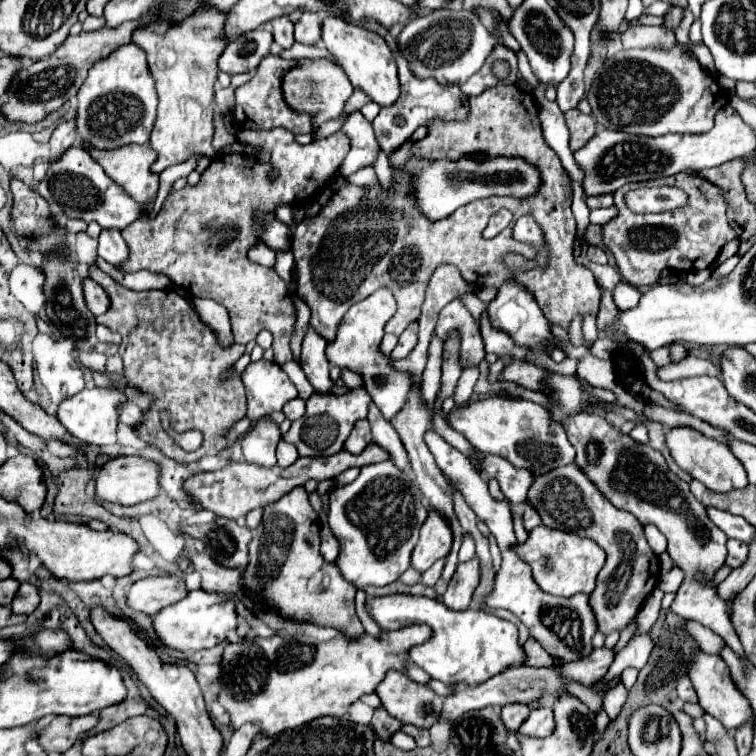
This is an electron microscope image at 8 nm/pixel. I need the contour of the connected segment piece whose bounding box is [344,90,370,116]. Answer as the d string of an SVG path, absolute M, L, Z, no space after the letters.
M354 90L352 92L352 96L346 100L346 104L344 104L344 114L348 116L348 114L352 114L352 112L356 112L356 110L360 110L364 104L368 104L370 102L370 98L364 94L364 92L358 92L358 90Z

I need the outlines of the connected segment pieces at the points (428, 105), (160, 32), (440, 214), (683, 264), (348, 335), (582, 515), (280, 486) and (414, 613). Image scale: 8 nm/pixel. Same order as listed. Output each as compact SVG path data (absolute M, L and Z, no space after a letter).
M330 6L328 10L330 10L328 16L342 18L342 20L346 20L346 22L352 22L352 24L356 24L356 26L362 26L362 28L366 28L366 30L372 30L372 32L380 34L380 36L386 40L386 44L390 46L390 50L394 52L394 56L396 56L398 74L400 74L400 84L402 84L402 96L400 96L398 104L394 104L394 108L380 108L380 114L378 114L378 116L374 118L374 122L372 122L374 132L376 132L376 138L378 138L378 142L382 144L382 152L384 152L388 158L398 150L398 146L402 146L402 144L412 136L412 132L414 132L418 126L424 126L428 120L432 120L432 118L464 120L464 116L468 116L468 108L466 108L468 96L462 94L458 86L442 86L442 84L438 84L434 78L426 78L426 80L418 78L418 76L410 70L406 58L400 54L398 42L396 42L396 38L390 34L388 28L384 28L384 26L378 24L376 20L360 20L360 22L356 22L356 20L352 20L344 10L334 10L332 6Z
M158 2L150 8L150 14L156 14L154 24L136 30L132 42L138 44L148 58L148 70L156 84L158 94L158 114L150 134L150 146L156 150L158 158L150 166L154 174L160 174L168 166L186 162L192 154L214 156L212 148L214 136L214 82L218 76L218 58L226 48L226 40L218 36L218 28L222 28L222 12L194 12L190 20L182 24L166 24L162 18L162 10L172 2Z
M412 156L400 166L400 172L410 176L416 206L420 214L430 222L442 220L450 216L456 208L466 206L480 198L490 196L530 198L540 190L542 184L538 168L520 156L486 156L478 160L472 160L472 157L463 157L460 160L426 160Z
M674 174L668 178L658 178L652 182L644 182L644 186L676 186L688 192L690 208L674 210L674 212L658 212L658 214L636 214L632 212L624 196L628 190L638 184L626 184L616 192L616 206L620 214L604 226L604 244L610 248L614 258L618 260L618 270L622 278L632 286L654 286L664 268L690 272L710 268L716 260L720 248L736 238L736 232L730 228L726 220L728 200L720 186L700 178L698 174Z
M386 286L378 288L378 292L368 296L364 302L354 304L346 312L346 316L338 328L338 336L336 336L334 344L330 344L326 348L326 356L328 356L328 362L332 366L348 368L348 370L364 376L364 388L370 392L372 400L376 402L376 406L384 414L384 418L392 418L402 410L402 406L408 400L410 388L412 388L410 374L396 370L392 366L392 358L388 354L380 352L384 324L390 320L390 316L394 312L396 312L396 300L392 296L392 290Z
M574 462L534 476L526 502L540 514L544 526L592 538L606 552L606 564L598 574L596 590L590 594L590 606L594 608L600 632L624 630L660 578L660 562L648 546L642 524L630 512L614 508Z
M376 442L366 446L362 454L350 454L348 450L340 450L338 454L324 456L324 458L298 458L292 466L280 468L278 464L272 468L258 466L258 464L248 464L248 462L236 462L230 464L218 472L206 472L198 474L190 480L186 480L186 490L190 496L198 502L196 506L204 510L212 510L216 516L224 516L230 520L236 520L240 516L246 516L254 508L264 508L276 500L280 500L284 494L294 490L296 486L304 486L308 480L324 482L324 480L334 480L338 474L342 474L348 468L360 468L366 464L376 464L388 460L390 454L382 450Z
M392 594L368 602L368 610L382 630L398 630L406 624L430 624L434 636L410 650L410 660L424 668L434 680L444 684L466 684L478 686L488 678L526 664L526 652L518 642L518 628L490 612L466 608L454 612L446 608L440 600L412 596L412 594Z

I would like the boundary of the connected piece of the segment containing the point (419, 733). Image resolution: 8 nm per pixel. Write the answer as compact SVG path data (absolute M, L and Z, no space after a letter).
M402 726L402 730L406 732L406 734L410 734L416 742L418 742L418 746L420 748L426 748L426 746L430 746L432 744L432 740L430 740L430 732L428 730L420 730L420 728L410 728L410 726Z

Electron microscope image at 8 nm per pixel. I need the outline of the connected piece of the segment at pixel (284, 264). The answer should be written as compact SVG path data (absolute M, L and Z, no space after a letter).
M290 250L286 252L278 252L278 260L276 260L276 268L274 268L282 280L286 284L292 284L294 282L294 256Z

